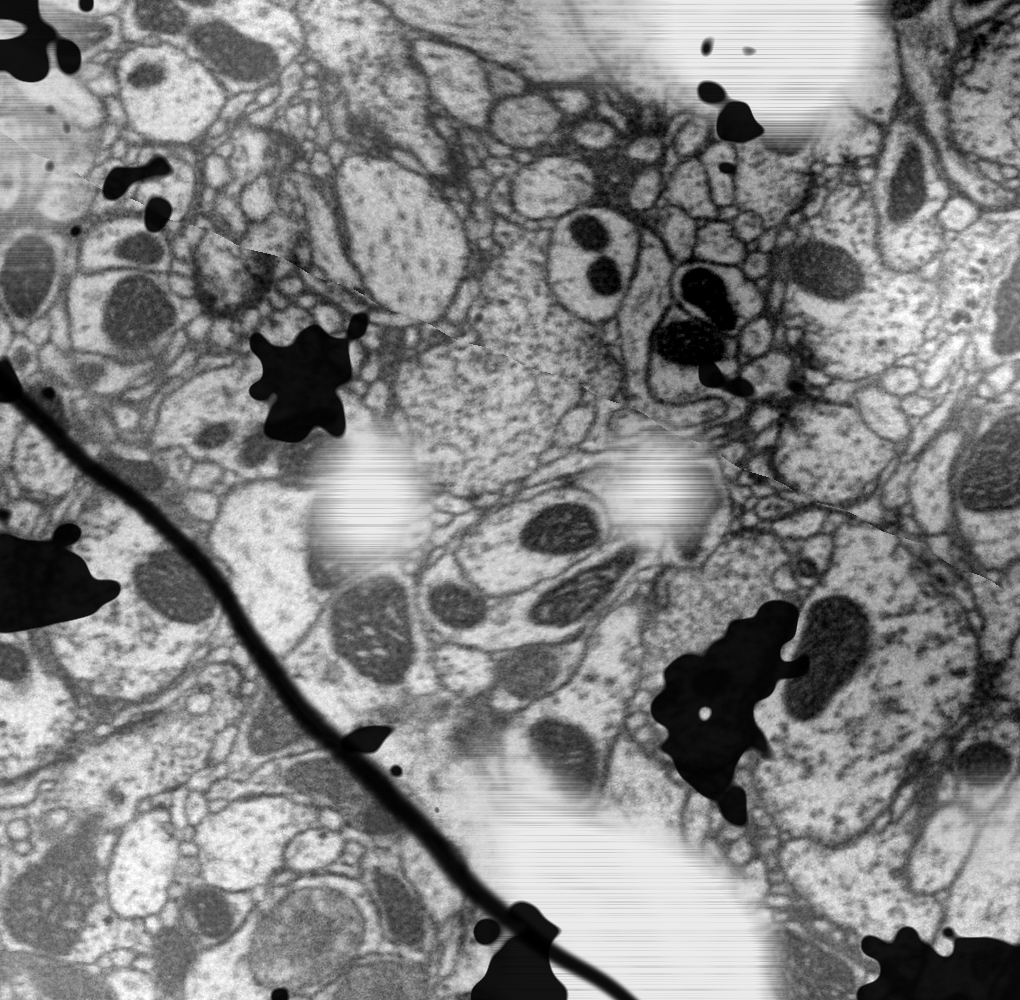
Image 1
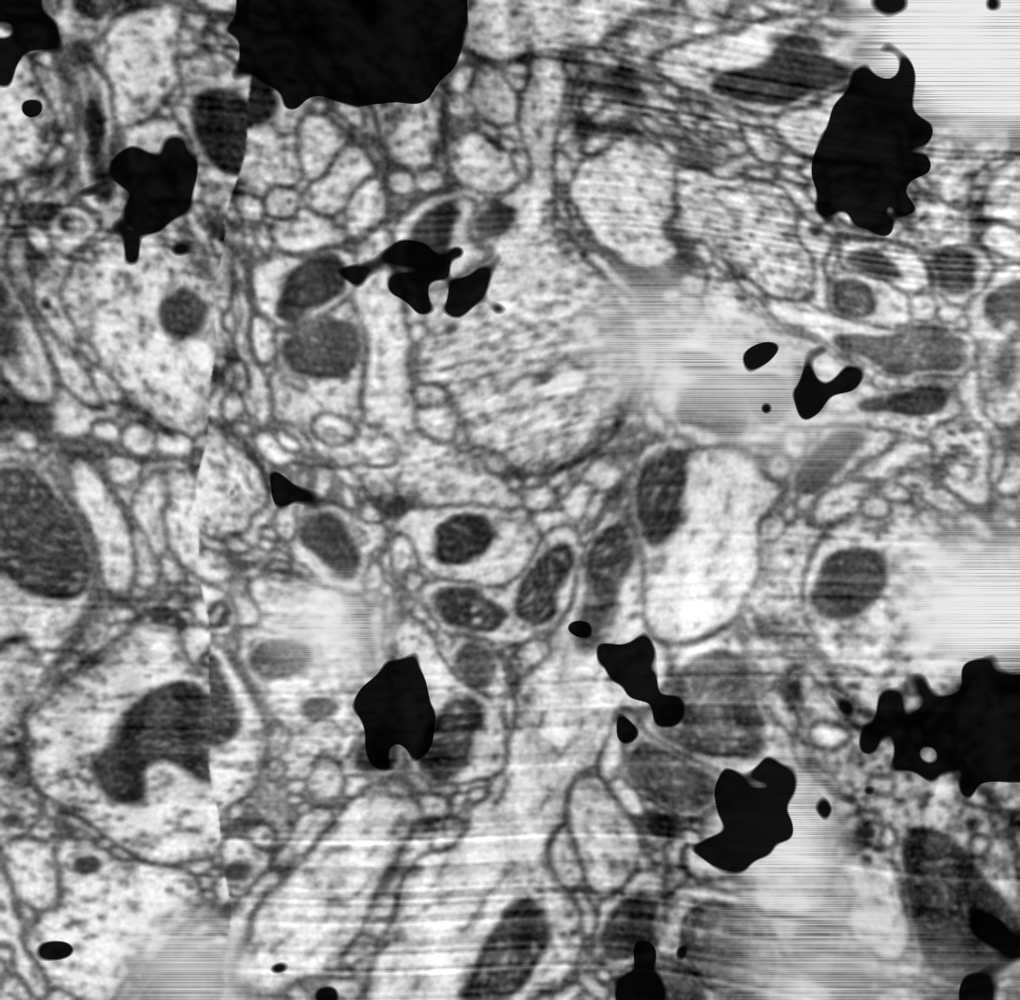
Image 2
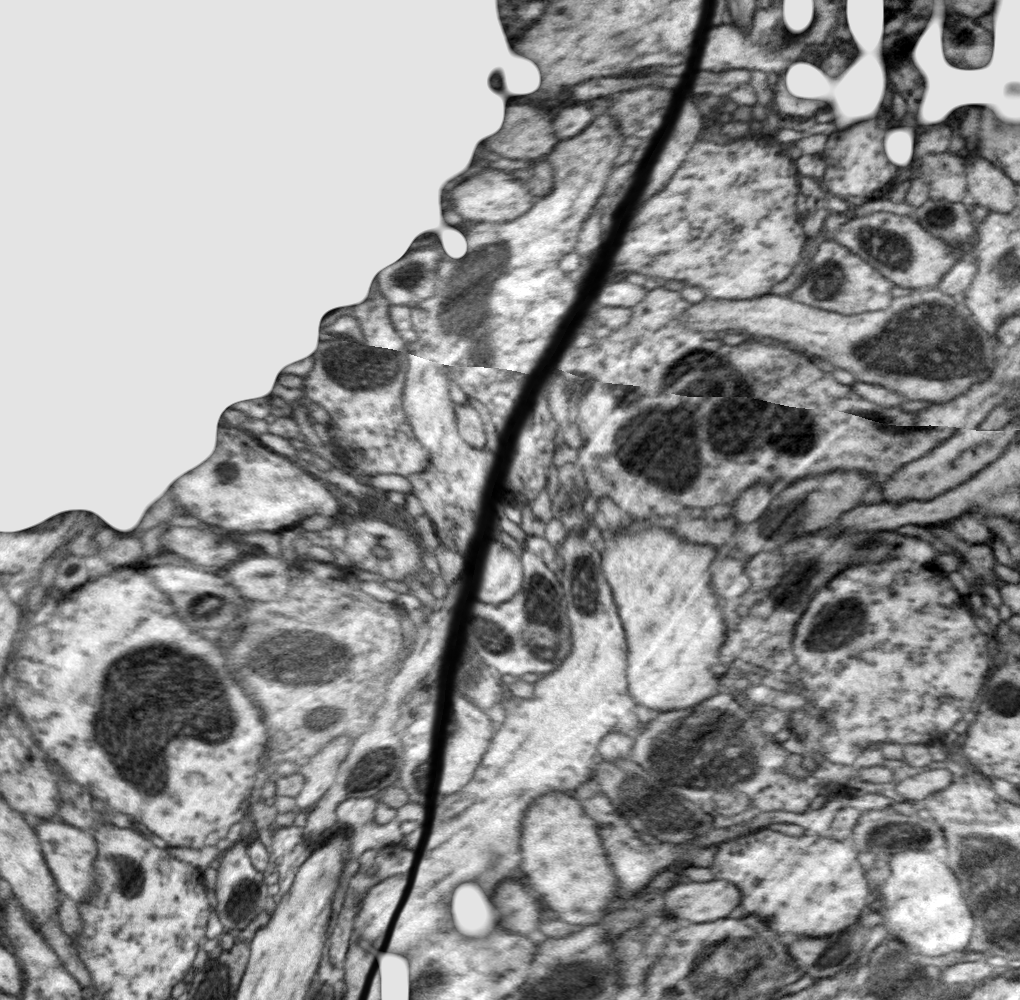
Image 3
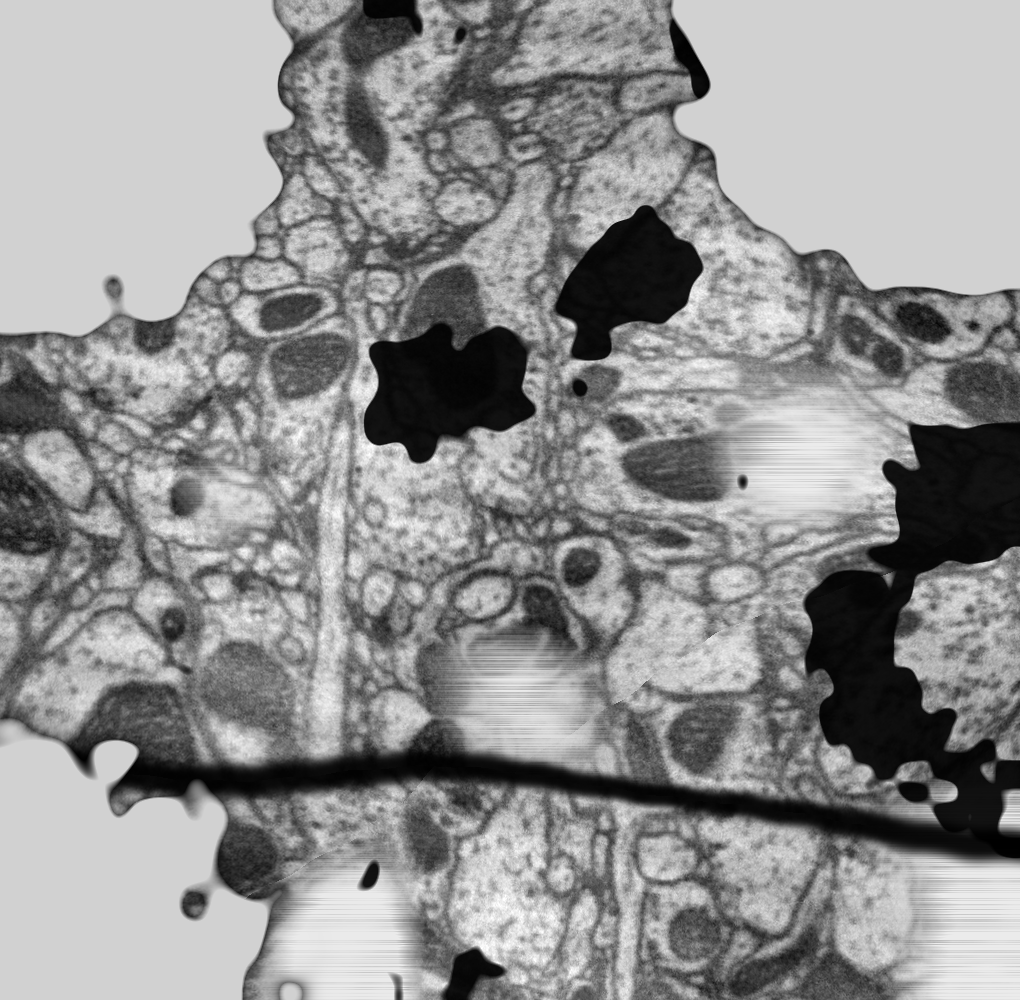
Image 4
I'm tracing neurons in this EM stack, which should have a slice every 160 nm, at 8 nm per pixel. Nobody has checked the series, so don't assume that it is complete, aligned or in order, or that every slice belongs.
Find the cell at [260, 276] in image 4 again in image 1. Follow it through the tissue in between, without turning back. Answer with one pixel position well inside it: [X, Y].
[716, 243]

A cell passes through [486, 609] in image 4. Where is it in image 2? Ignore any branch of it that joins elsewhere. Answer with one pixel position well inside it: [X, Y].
[459, 544]

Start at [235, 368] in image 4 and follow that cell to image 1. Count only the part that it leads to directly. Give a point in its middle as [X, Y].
[755, 339]

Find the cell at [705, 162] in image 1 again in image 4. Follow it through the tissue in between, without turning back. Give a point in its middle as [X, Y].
[298, 204]

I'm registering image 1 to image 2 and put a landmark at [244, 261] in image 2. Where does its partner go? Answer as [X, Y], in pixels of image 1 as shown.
[782, 277]

